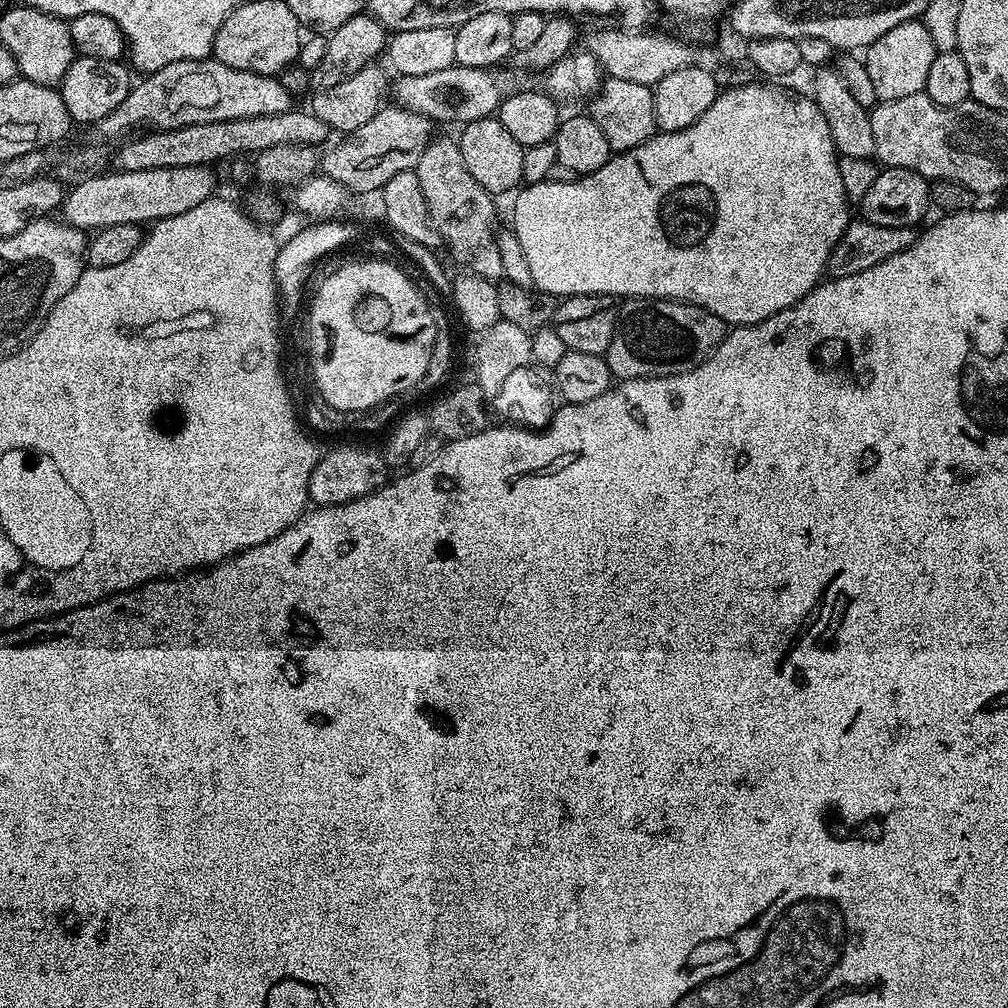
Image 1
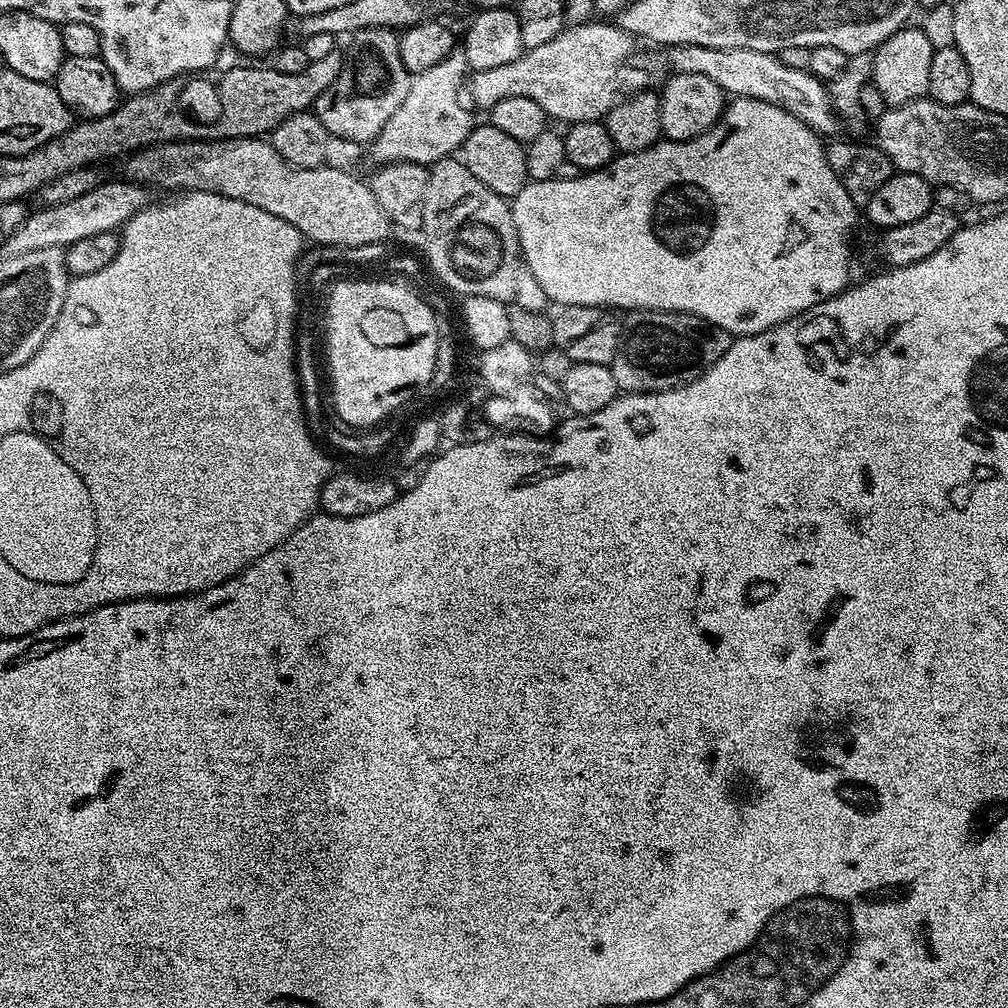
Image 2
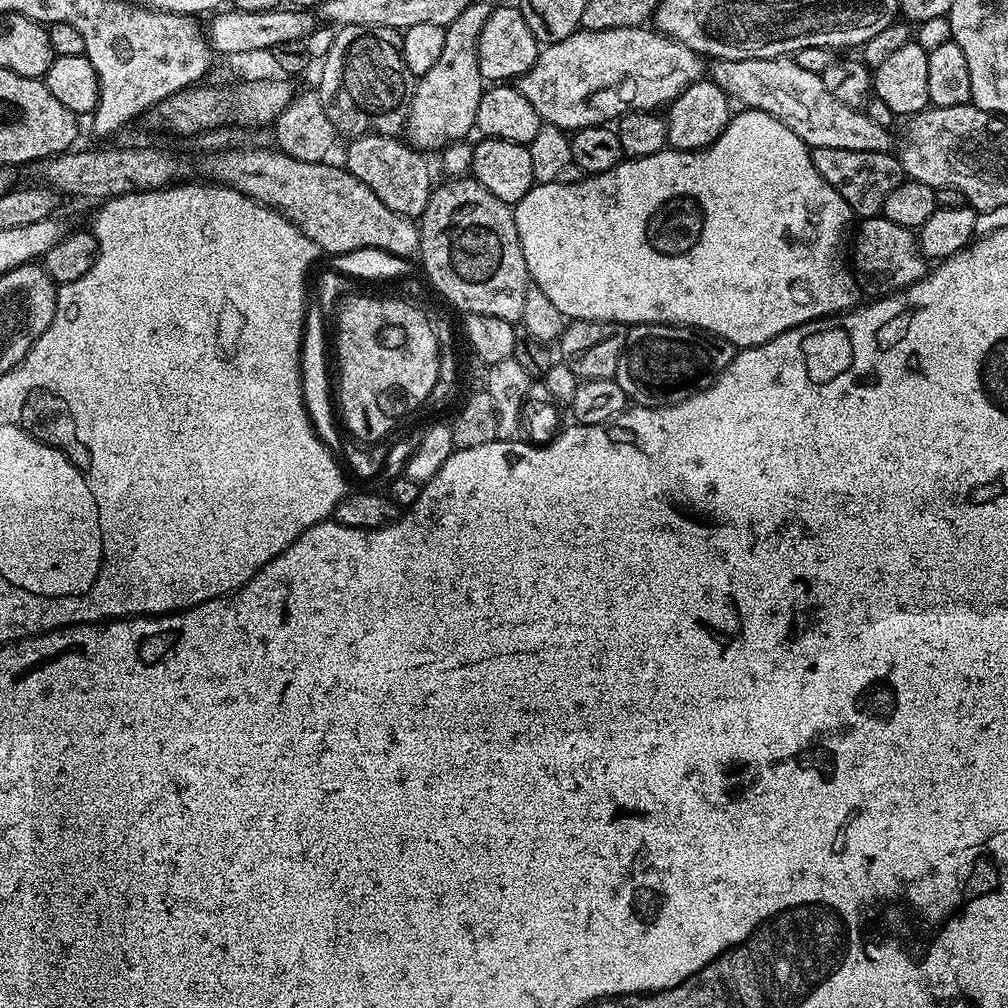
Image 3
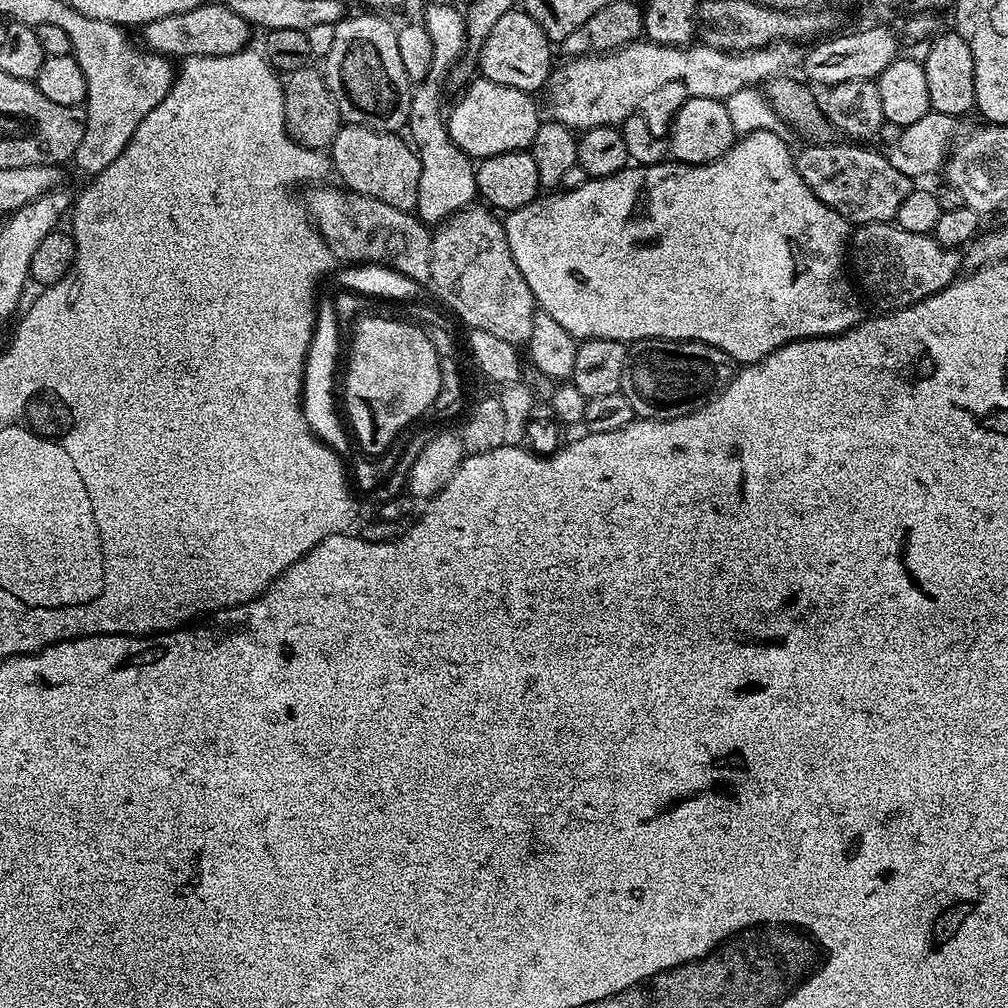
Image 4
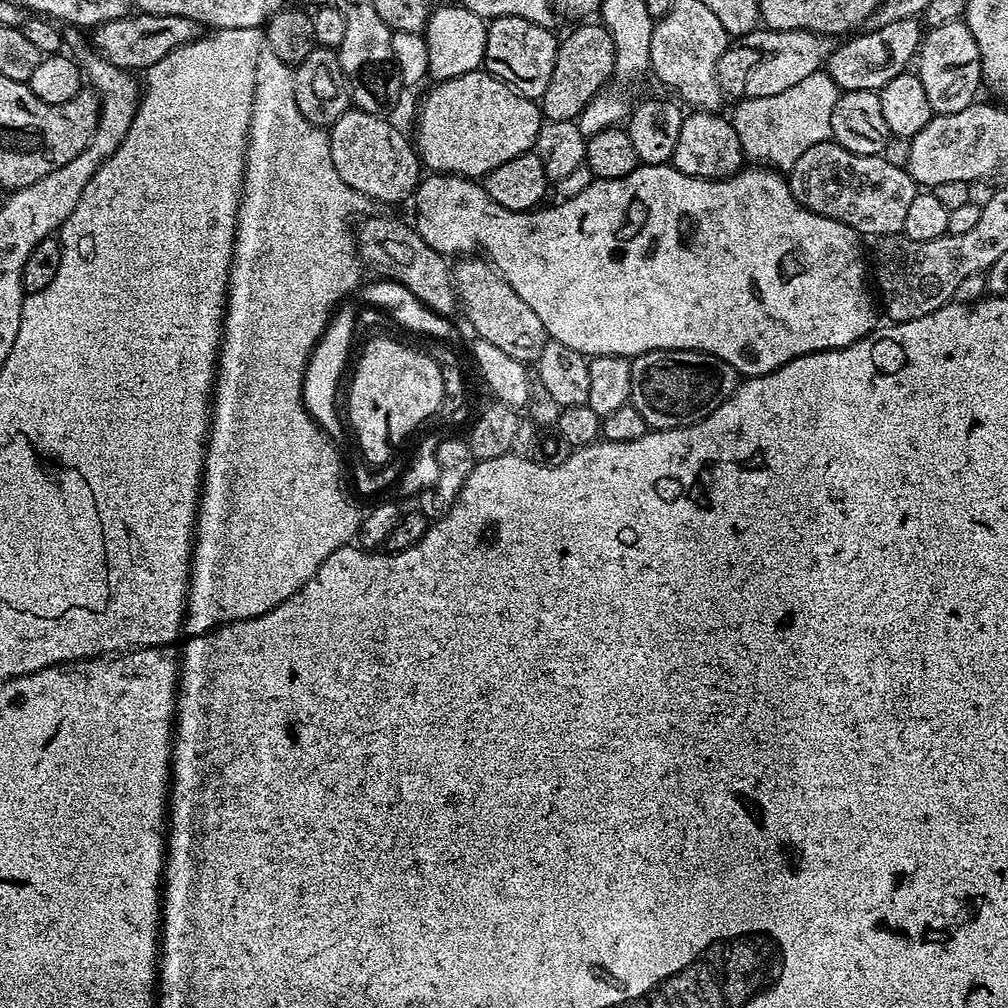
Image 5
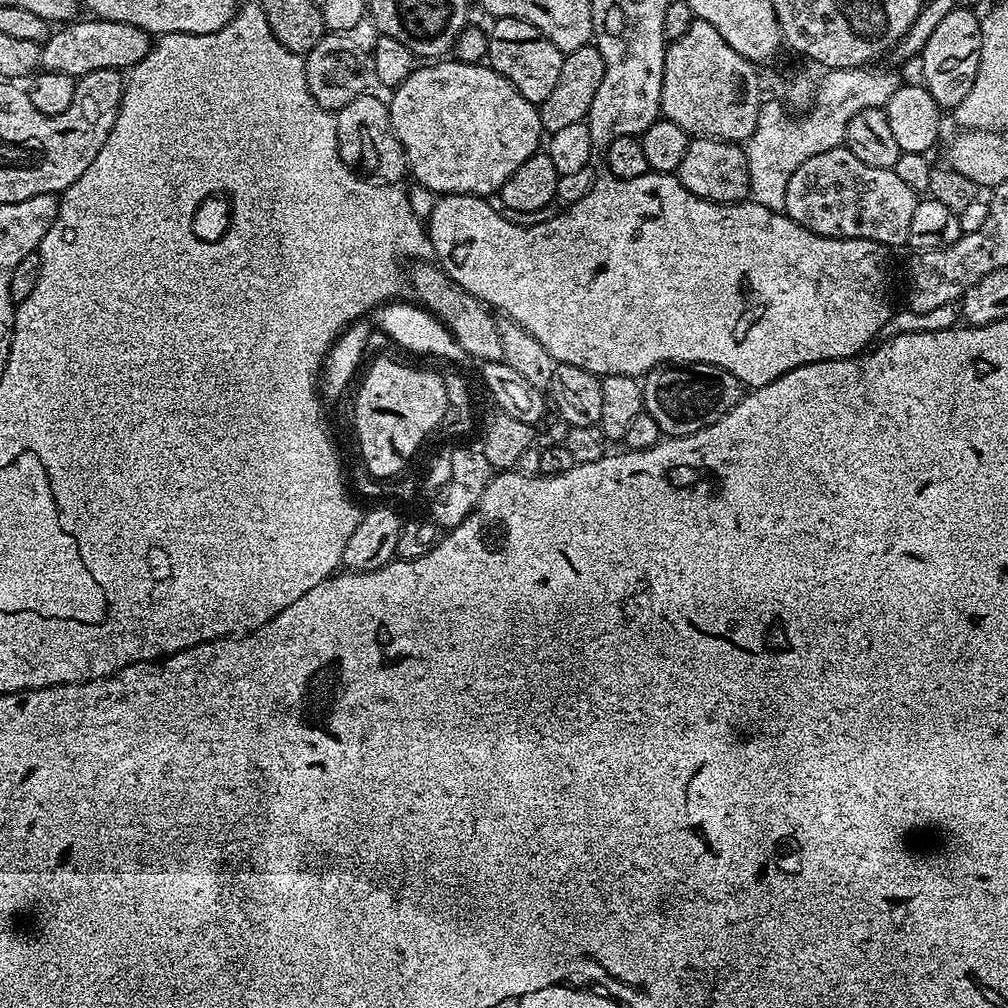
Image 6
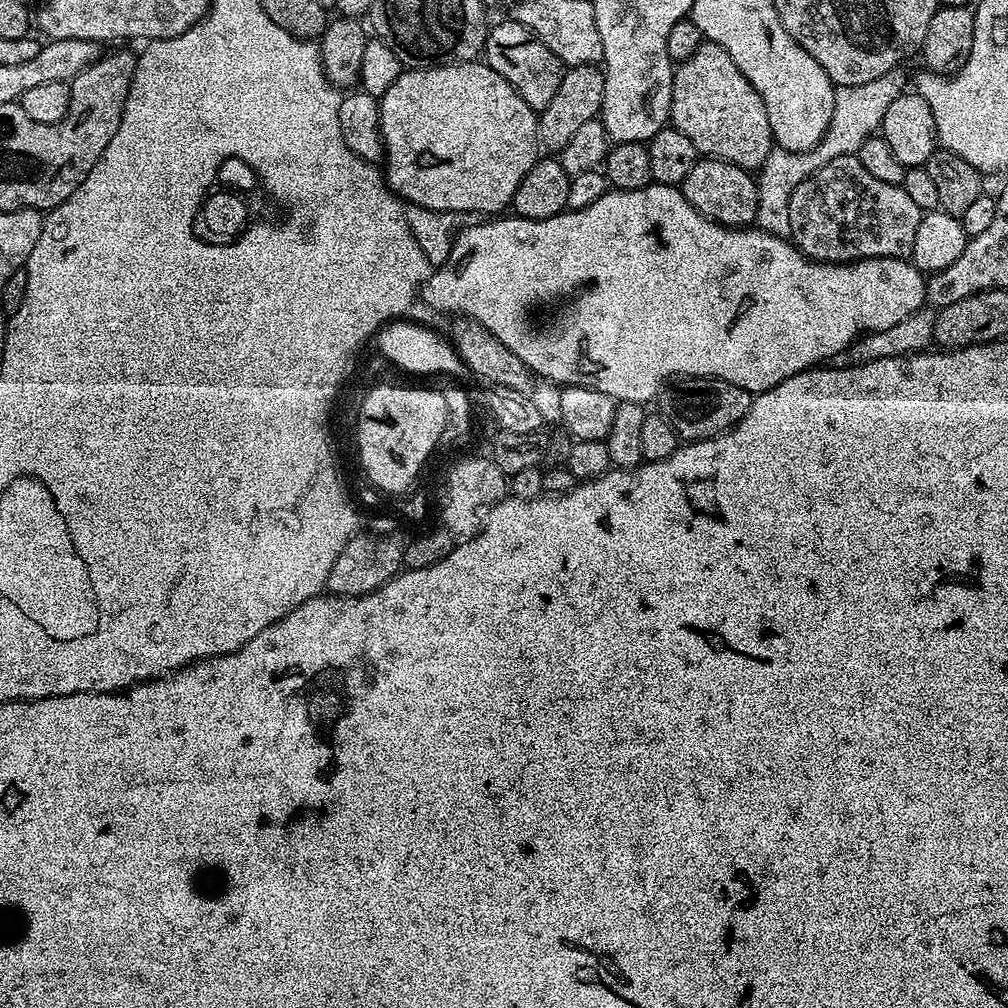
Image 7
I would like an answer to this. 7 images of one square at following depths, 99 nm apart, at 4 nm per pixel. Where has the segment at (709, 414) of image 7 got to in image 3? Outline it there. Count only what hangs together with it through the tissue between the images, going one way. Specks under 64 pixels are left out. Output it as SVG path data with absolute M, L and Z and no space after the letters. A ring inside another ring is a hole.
M633 324L625 331L624 349L618 358L614 379L618 386L622 386L633 405L642 408L669 408L707 388L715 377L728 369L737 351L736 345L729 340L710 332L682 328L678 324Z

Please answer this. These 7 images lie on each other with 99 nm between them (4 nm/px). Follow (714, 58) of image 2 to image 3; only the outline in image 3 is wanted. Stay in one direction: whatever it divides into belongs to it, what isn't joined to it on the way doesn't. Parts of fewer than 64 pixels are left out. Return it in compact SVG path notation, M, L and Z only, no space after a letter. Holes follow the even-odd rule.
M795 59L712 60L710 78L737 105L757 108L790 126L809 149L893 151L893 133L889 129L870 122L867 111L838 102L838 98L826 90L821 73L802 70Z

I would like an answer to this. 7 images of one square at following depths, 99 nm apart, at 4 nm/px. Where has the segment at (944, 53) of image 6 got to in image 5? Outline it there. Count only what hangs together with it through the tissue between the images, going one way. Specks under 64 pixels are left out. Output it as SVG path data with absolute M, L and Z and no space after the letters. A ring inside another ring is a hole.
M956 21L945 26L938 26L929 29L923 40L916 59L916 73L925 87L926 98L935 115L956 114L967 106L975 103L977 92L982 88L983 76L981 74L980 55L978 46L970 28L963 21Z

